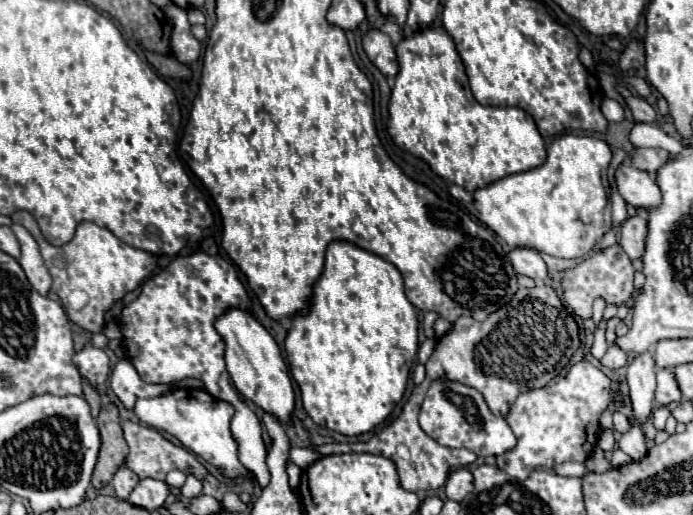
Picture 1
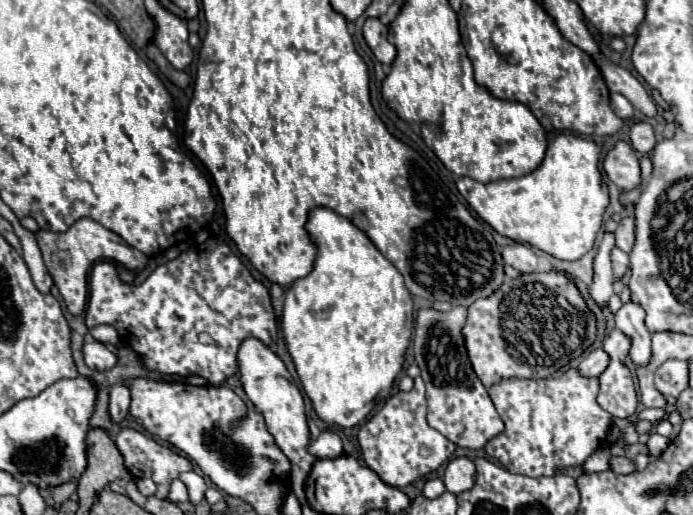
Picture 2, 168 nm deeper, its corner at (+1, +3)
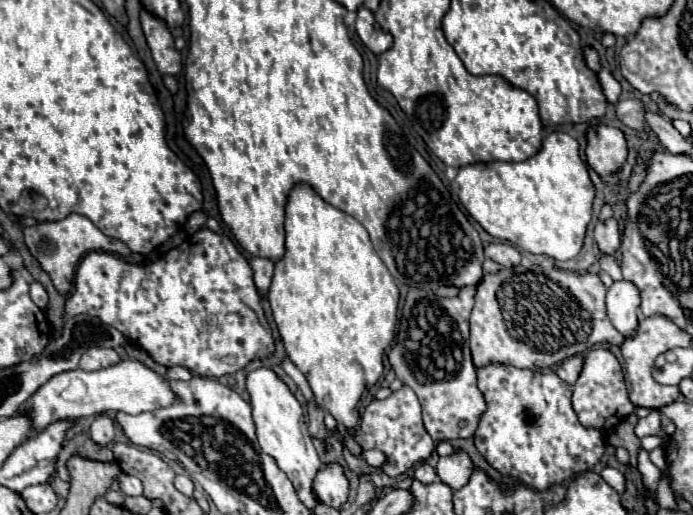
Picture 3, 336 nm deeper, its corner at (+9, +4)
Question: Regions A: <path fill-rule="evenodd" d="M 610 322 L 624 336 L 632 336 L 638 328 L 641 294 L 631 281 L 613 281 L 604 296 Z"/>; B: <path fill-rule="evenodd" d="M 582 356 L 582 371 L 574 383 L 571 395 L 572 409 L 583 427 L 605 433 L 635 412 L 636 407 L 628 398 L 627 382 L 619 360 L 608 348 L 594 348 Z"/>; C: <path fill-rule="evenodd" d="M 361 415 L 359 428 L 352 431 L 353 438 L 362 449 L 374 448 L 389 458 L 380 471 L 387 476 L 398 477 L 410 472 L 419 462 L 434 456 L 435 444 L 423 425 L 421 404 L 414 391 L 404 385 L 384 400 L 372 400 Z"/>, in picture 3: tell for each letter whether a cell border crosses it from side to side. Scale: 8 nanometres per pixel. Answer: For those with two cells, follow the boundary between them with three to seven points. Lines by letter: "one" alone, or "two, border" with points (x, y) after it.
A: one
B: one
C: one

